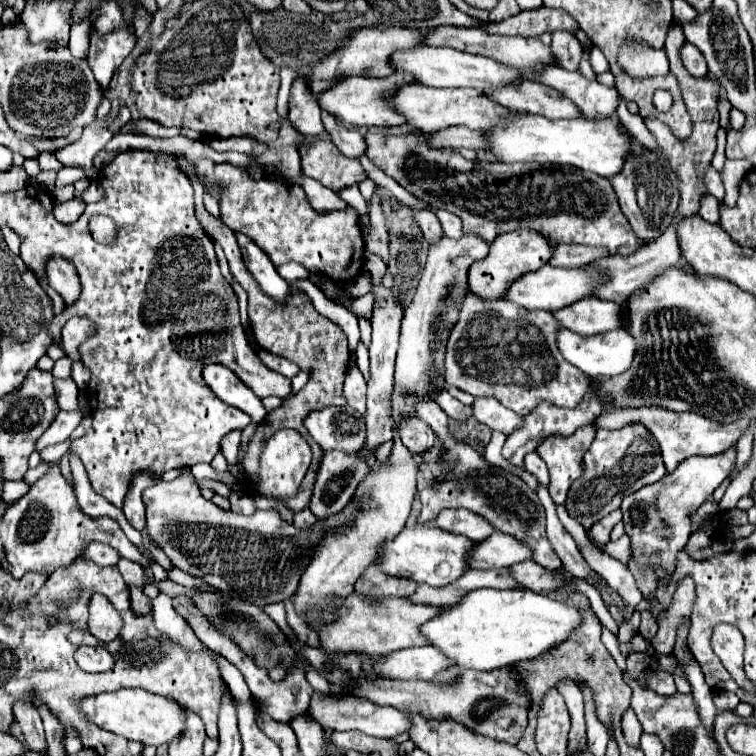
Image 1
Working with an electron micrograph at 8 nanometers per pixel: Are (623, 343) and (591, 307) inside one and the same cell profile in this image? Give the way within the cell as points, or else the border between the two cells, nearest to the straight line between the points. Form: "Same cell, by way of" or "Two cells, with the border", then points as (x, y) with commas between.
Two cells, with the border (563, 327), (582, 336), (594, 337), (596, 334), (610, 333), (612, 330), (622, 329), (625, 326)

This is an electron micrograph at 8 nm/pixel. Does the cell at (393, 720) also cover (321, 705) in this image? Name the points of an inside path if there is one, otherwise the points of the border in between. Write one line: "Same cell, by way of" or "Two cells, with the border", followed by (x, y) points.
Same cell, by way of (359, 720), (326, 704)

